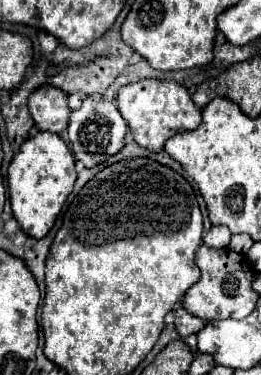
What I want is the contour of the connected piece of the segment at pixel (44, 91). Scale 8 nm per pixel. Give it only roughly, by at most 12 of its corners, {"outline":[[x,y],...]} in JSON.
{"outline":[[41,86],[29,98],[39,130],[61,134],[69,126],[67,94]]}

